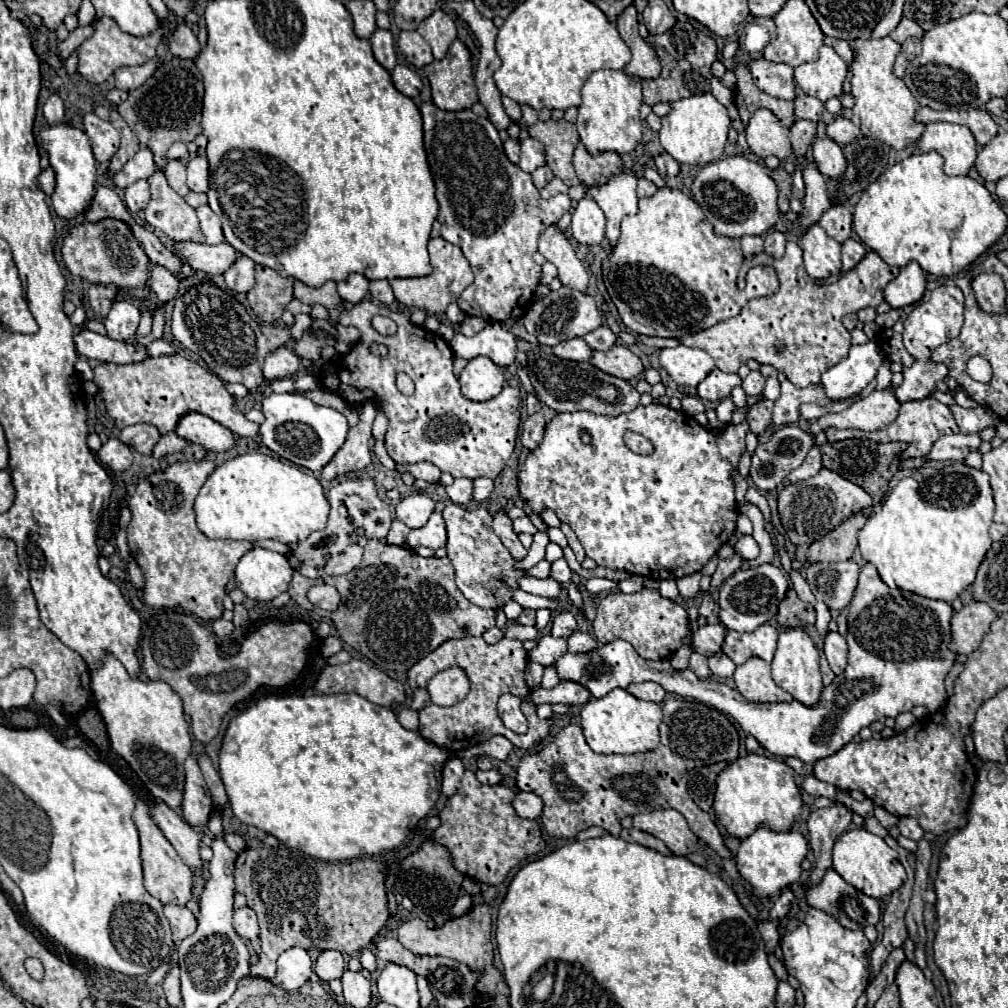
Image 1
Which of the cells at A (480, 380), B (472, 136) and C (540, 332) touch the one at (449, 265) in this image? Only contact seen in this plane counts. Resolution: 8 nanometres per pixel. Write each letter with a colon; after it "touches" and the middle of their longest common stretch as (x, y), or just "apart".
A: apart
B: touches (466, 259)
C: apart

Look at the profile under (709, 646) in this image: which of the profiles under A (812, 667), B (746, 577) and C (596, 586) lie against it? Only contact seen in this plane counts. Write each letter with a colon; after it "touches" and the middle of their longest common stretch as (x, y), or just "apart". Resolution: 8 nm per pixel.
A: apart
B: touches (723, 625)
C: apart

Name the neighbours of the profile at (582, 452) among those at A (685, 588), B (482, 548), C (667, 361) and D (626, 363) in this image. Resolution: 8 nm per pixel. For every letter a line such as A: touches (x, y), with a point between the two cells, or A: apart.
A: touches (688, 574)
B: apart
C: apart
D: apart

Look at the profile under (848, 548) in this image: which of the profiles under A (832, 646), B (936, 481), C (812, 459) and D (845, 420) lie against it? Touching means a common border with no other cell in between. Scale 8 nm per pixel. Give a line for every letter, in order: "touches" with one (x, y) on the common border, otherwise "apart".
A: apart
B: touches (858, 532)
C: apart
D: apart

